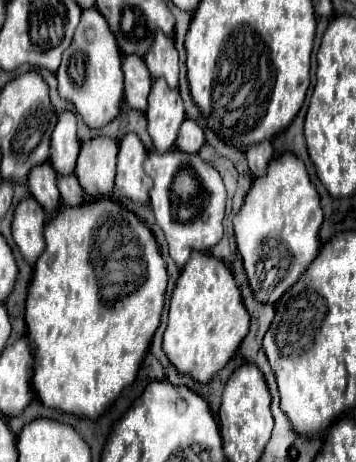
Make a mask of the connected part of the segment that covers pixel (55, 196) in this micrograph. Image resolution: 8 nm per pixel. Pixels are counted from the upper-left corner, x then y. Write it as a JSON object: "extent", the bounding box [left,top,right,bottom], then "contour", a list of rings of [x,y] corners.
{"extent":[29,163,61,213],"contour":[[[43,163],[39,167],[35,167],[29,175],[29,189],[31,195],[37,199],[37,203],[47,211],[47,213],[55,213],[61,203],[59,203],[59,189],[55,187],[55,179],[57,173],[49,163]]]}

